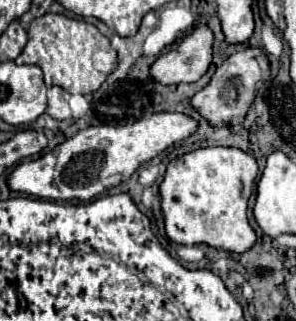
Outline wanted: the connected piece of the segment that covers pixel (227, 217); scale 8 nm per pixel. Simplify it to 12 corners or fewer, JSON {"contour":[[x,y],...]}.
{"contour":[[239,148],[173,158],[161,182],[177,244],[243,254],[259,166]]}

